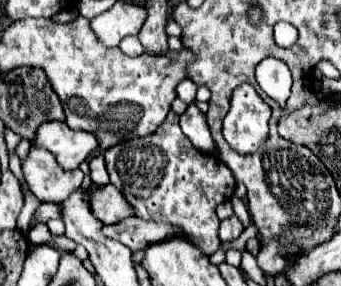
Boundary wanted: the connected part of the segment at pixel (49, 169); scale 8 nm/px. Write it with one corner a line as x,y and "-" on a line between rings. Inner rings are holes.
31,148
25,166
23,166
29,190
41,200
41,202
53,202
61,204
63,200
69,198
75,190
81,188
83,182
83,172
71,170
65,172
57,166
55,158
51,152
41,150
41,148

